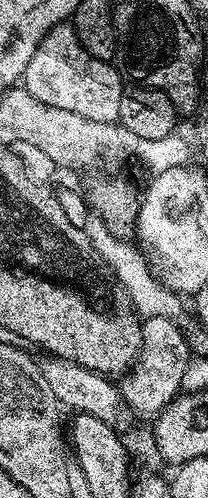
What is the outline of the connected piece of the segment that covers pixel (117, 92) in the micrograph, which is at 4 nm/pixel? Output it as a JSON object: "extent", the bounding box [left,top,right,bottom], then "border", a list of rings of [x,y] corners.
{"extent":[21,22,125,123],"border":[[[66,22],[55,25],[42,38],[37,52],[33,52],[33,60],[29,60],[25,68],[21,86],[29,92],[29,96],[33,96],[33,100],[41,104],[47,104],[53,108],[65,108],[65,112],[77,112],[77,116],[85,116],[89,120],[118,123],[121,96],[125,89],[125,83],[119,77],[121,77],[120,71],[111,62],[102,62],[89,56],[89,52],[85,52],[81,40],[77,40],[75,27]]]}

